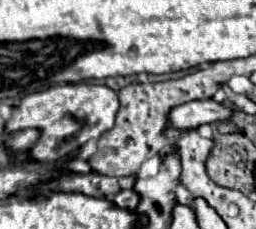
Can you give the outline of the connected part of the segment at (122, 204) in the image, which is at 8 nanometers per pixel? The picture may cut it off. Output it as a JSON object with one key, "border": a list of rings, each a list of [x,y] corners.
{"border":[[[122,190],[116,196],[112,196],[112,202],[122,210],[134,210],[138,204],[138,194],[134,190]]]}

